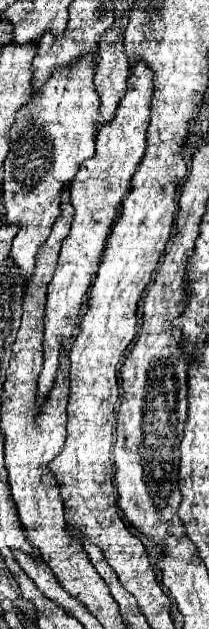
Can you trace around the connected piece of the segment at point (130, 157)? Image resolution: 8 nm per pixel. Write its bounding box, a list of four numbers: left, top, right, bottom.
[38,61,152,403]

